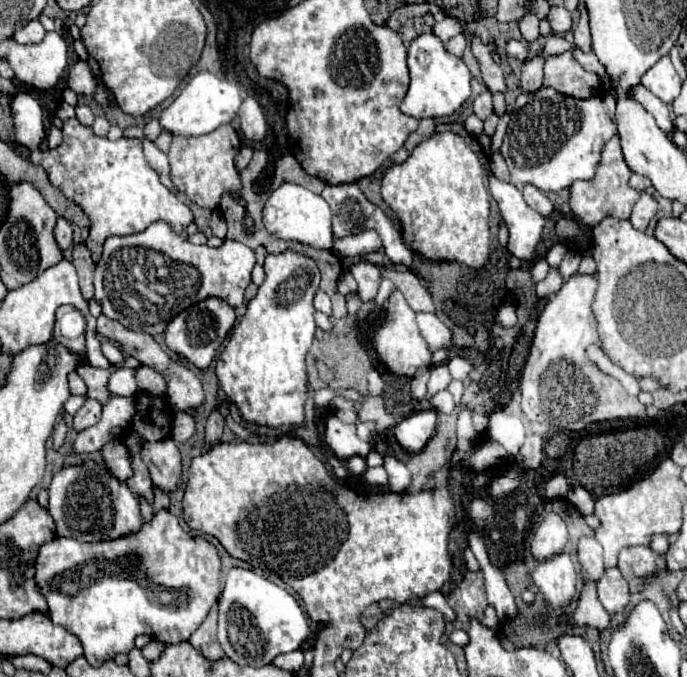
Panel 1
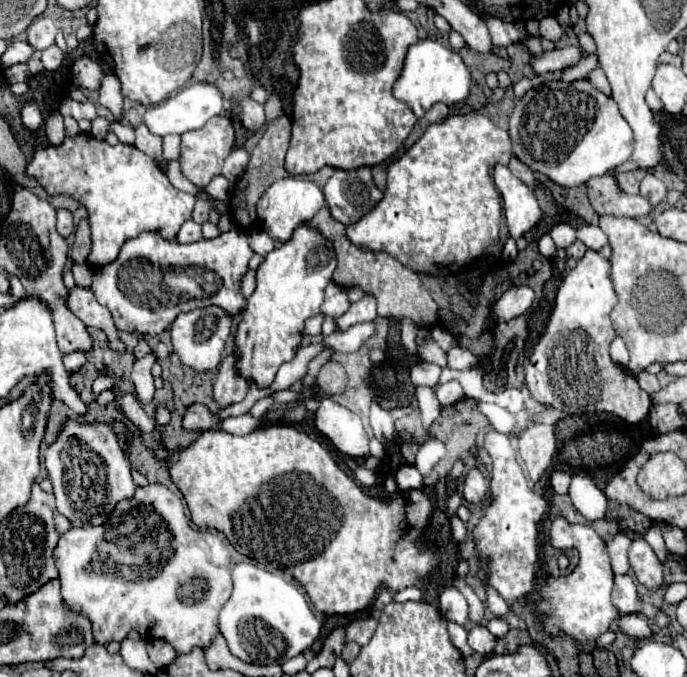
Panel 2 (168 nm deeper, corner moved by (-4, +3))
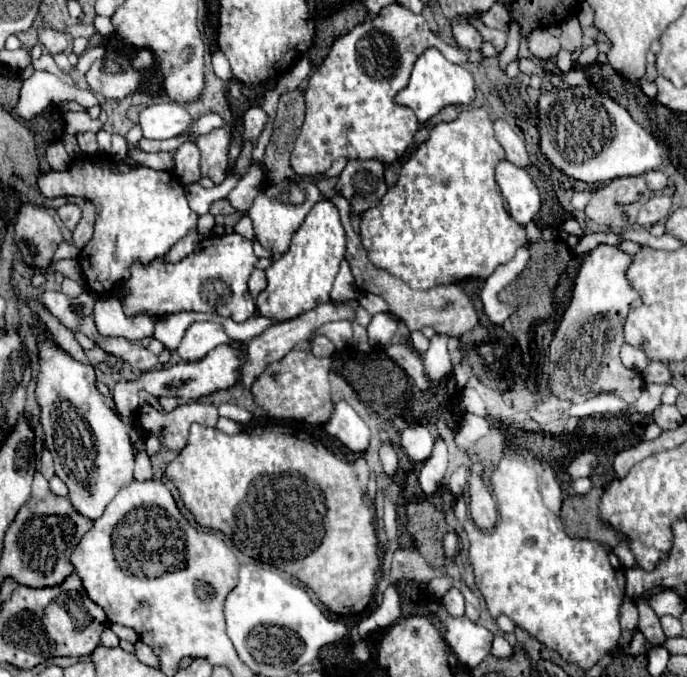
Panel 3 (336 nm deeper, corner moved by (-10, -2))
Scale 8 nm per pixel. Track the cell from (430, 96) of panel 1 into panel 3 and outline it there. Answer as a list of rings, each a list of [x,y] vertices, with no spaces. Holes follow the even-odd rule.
[[[428,49],[416,59],[412,67],[410,83],[394,97],[398,105],[410,107],[416,113],[420,123],[428,121],[432,115],[436,115],[446,105],[470,105],[472,99],[474,99],[472,75],[464,67],[450,63],[438,49]]]

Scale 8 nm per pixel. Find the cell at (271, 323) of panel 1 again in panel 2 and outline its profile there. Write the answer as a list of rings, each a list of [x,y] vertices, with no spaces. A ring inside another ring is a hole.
[[[302,222],[292,238],[272,252],[256,270],[256,290],[246,300],[242,322],[236,332],[238,370],[260,388],[272,384],[278,366],[292,360],[294,350],[302,344],[304,320],[318,314],[324,302],[324,288],[332,280],[336,268],[336,254],[330,240],[320,230]]]

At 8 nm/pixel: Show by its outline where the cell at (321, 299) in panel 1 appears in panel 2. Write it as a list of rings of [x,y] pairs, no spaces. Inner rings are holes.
[[[330,282],[330,284],[326,286],[326,300],[324,300],[320,312],[326,314],[326,316],[332,316],[332,318],[338,318],[338,316],[342,316],[348,308],[350,308],[350,300],[348,300],[346,288],[338,286],[336,282]]]

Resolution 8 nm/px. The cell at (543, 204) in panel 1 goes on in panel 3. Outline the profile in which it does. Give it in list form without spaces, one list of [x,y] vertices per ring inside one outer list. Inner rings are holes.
[[[498,119],[494,123],[494,133],[496,133],[496,139],[500,141],[500,145],[504,147],[506,151],[506,159],[518,167],[528,167],[530,165],[530,159],[528,159],[528,153],[526,153],[526,147],[524,147],[524,141],[512,131],[512,127]]]

